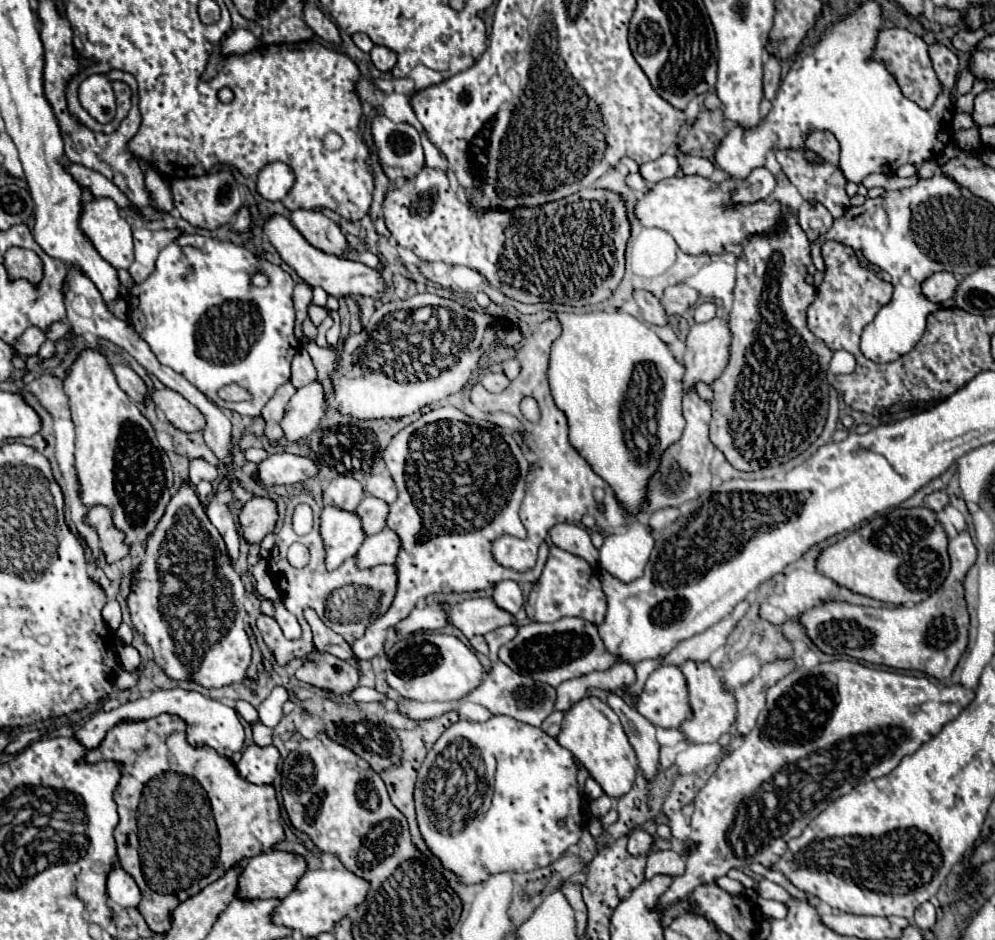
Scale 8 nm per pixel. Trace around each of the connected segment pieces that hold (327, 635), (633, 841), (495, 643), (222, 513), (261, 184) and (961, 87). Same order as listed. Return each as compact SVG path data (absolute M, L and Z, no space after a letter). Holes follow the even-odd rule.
M311 609L305 611L305 619L309 621L309 625L311 625L311 629L313 629L313 643L315 643L315 649L317 649L317 651L331 653L331 655L335 655L335 657L351 663L351 665L361 673L361 665L359 665L359 661L355 659L355 655L353 655L353 651L351 651L351 645L345 643L345 639L343 639L341 635L333 633L329 627L325 627L323 621L317 617L317 613L311 611Z
M635 829L629 833L629 845L627 845L627 851L633 855L633 857L639 857L639 855L645 855L649 849L651 849L651 835L643 829ZM649 843L649 847L647 847Z
M503 625L503 627L497 627L495 631L489 631L489 633L485 635L485 641L487 641L487 645L489 645L489 657L491 657L493 661L497 661L497 651L499 651L499 647L505 645L507 641L511 641L511 639L515 637L515 633L517 633L517 627L515 627L515 625Z
M221 477L221 485L217 495L213 497L213 501L207 507L207 517L209 521L217 527L217 531L221 533L225 545L227 545L227 553L231 559L231 565L235 565L237 557L239 557L239 535L237 535L237 527L233 523L233 517L227 509L229 501L231 501L231 491L229 491L229 481L225 477Z
M269 163L257 175L257 193L269 201L283 201L293 187L295 175L285 163Z
M963 69L961 73L959 73L959 77L957 77L957 83L955 83L955 97L961 97L961 95L965 95L965 93L969 93L971 91L971 85L973 85L973 75L971 75L971 71L969 69Z

